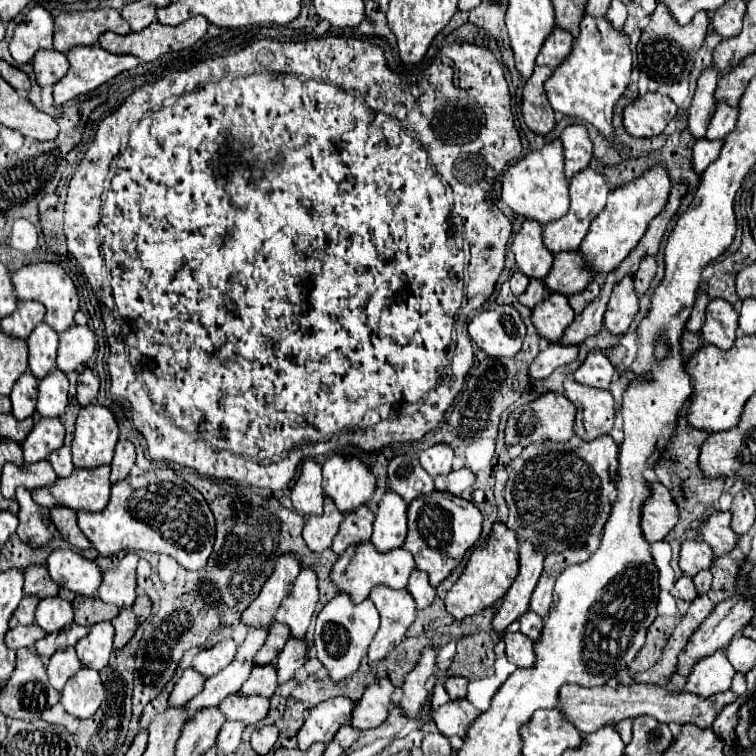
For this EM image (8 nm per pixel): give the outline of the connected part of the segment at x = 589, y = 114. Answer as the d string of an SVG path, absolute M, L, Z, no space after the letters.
M584 14L580 20L580 34L572 44L572 52L544 84L550 106L564 116L594 124L602 136L614 140L612 112L630 82L632 70L632 52L628 44L628 34L616 30L606 16Z

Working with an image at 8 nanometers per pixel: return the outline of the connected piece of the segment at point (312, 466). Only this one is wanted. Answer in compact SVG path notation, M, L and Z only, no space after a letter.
M306 460L302 464L302 470L292 488L290 500L292 500L294 508L302 510L306 516L322 512L322 502L324 502L322 472L320 472L320 464L316 460Z

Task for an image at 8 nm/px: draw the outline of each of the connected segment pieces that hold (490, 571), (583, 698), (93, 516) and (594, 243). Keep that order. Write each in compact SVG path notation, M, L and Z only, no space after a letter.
M494 522L488 540L474 548L464 572L460 574L460 578L456 580L452 590L446 594L446 610L456 620L462 620L466 616L474 616L474 614L490 608L494 602L498 602L506 594L506 590L512 586L516 576L518 576L516 534L510 528L506 528L502 522Z
M566 684L560 690L560 702L562 702L562 714L566 716L566 720L570 720L578 732L588 734L594 732L598 728L602 728L604 724L612 722L618 724L624 718L636 718L640 714L648 714L654 716L658 722L666 722L666 724L696 724L698 728L710 728L712 722L716 720L716 716L722 712L722 708L730 702L734 702L736 696L732 690L728 692L720 692L714 694L710 698L700 698L694 696L690 692L670 692L664 686L658 684L632 684L632 686L594 686L594 688L582 688L578 684Z
M156 468L112 484L112 496L102 512L78 512L78 526L102 554L146 550L172 556L186 570L200 570L214 546L214 516L204 496L172 468Z
M660 164L646 170L640 178L610 190L606 208L590 224L590 230L580 246L582 254L586 256L586 262L594 268L594 272L612 272L620 266L620 262L630 254L630 250L640 242L650 220L658 216L666 206L670 190L672 182L668 170L664 170L664 166Z

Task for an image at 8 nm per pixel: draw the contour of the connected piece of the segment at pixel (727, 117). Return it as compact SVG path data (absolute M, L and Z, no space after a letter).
M718 102L718 108L708 124L706 138L708 140L720 140L726 134L730 134L738 120L738 106L728 106L726 102Z

